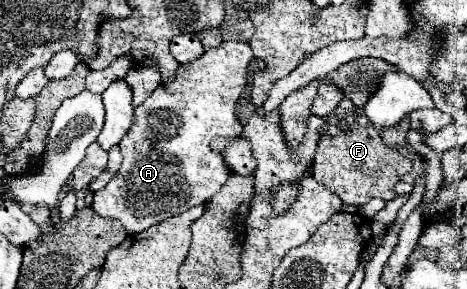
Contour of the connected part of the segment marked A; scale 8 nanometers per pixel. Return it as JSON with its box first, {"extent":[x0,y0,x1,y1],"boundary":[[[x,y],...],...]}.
{"extent":[92,41,254,235],"boundary":[[[224,41],[220,47],[206,51],[192,63],[180,65],[172,81],[160,85],[144,103],[136,107],[134,127],[128,131],[124,141],[120,143],[122,151],[122,167],[108,181],[108,185],[94,193],[92,209],[100,217],[110,217],[122,221],[128,235],[136,235],[146,231],[148,227],[168,219],[176,213],[182,213],[198,203],[208,203],[214,193],[230,177],[228,165],[224,165],[224,157],[220,153],[212,153],[210,141],[212,137],[236,137],[242,135],[244,125],[236,117],[236,103],[246,87],[246,67],[254,59],[254,53],[248,43],[242,41]]]}

